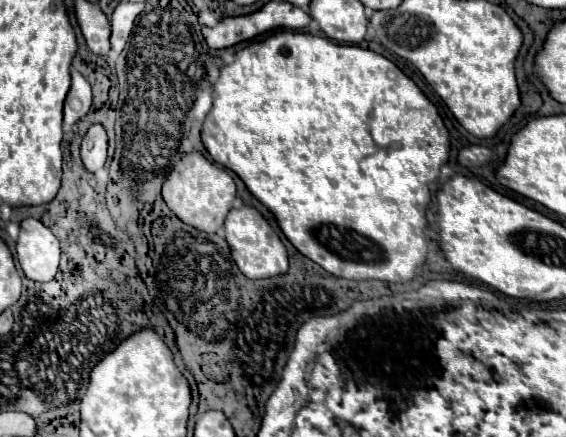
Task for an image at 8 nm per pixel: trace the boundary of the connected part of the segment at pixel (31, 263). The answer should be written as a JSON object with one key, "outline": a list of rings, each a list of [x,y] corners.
{"outline":[[[26,217],[20,223],[18,237],[18,261],[26,277],[32,281],[50,281],[58,271],[60,245],[54,233],[34,217]]]}

